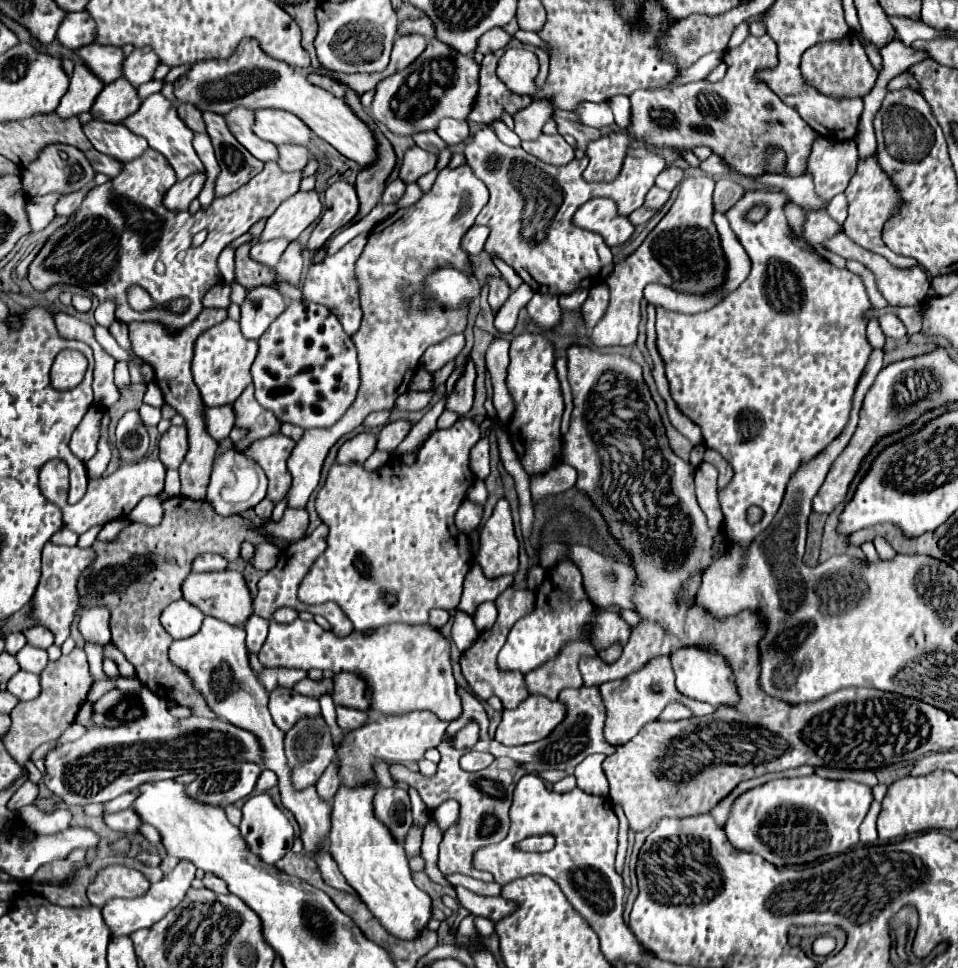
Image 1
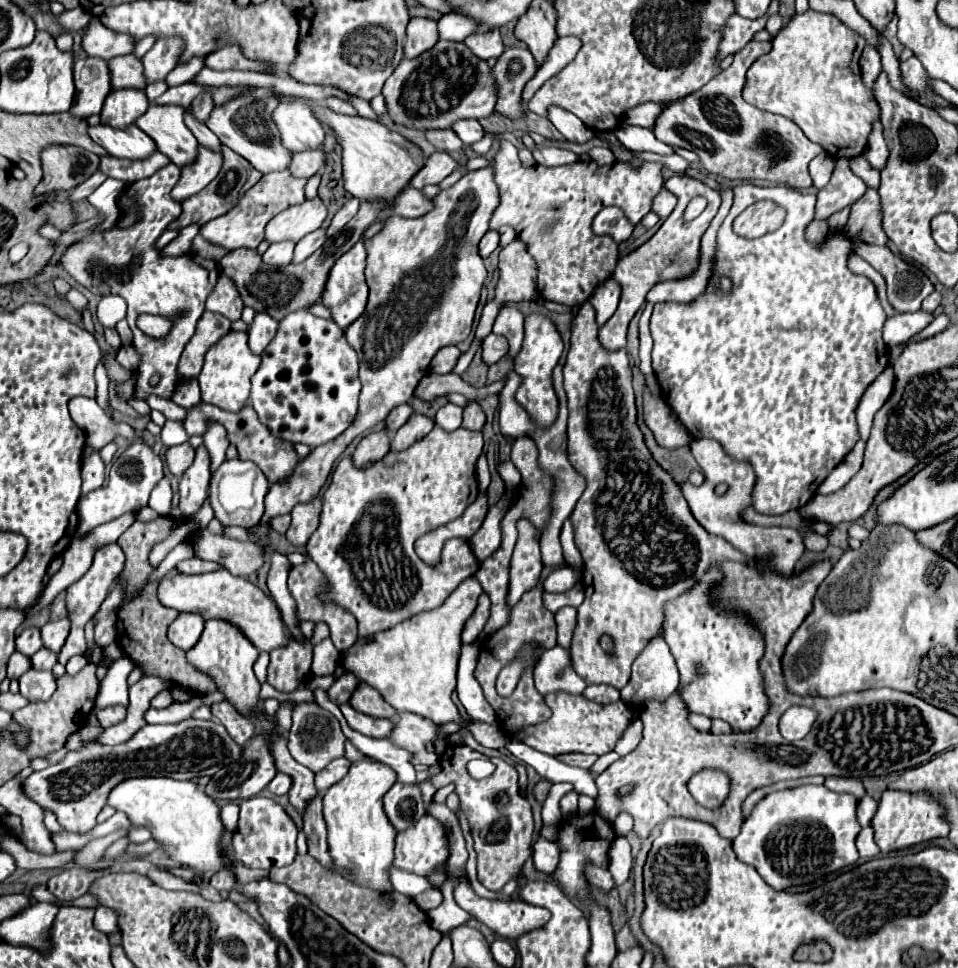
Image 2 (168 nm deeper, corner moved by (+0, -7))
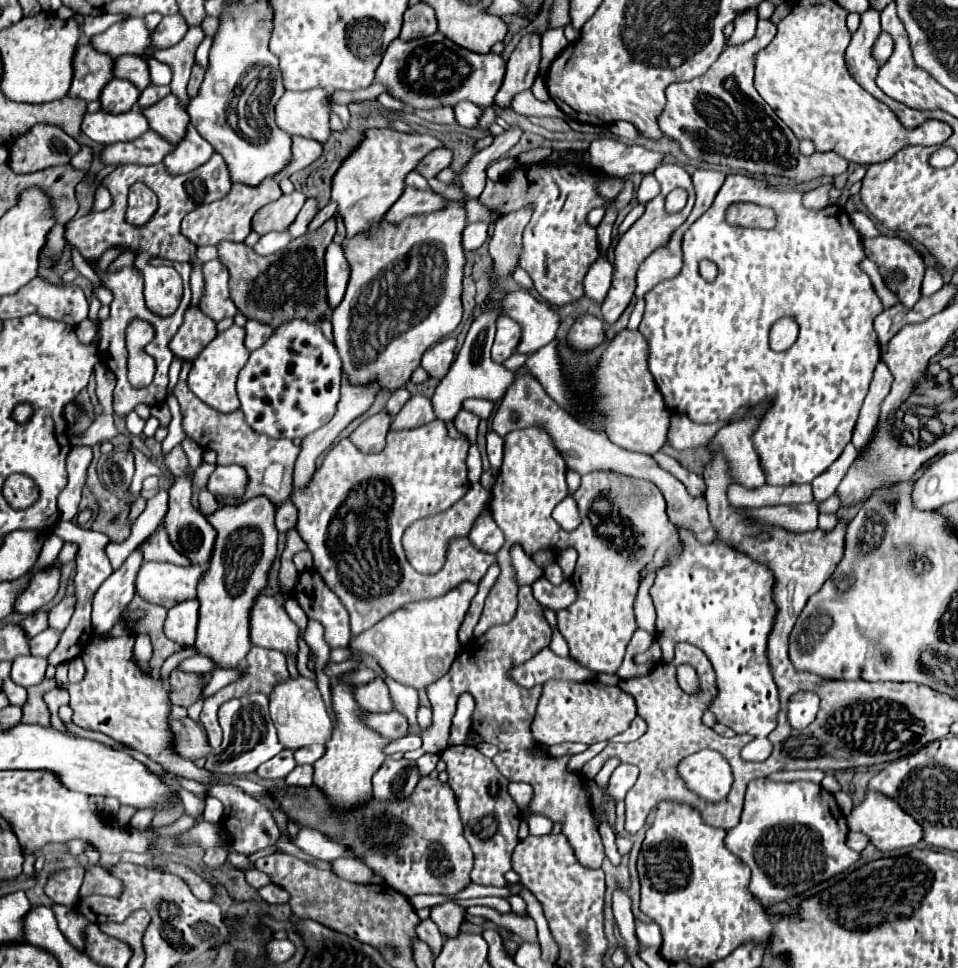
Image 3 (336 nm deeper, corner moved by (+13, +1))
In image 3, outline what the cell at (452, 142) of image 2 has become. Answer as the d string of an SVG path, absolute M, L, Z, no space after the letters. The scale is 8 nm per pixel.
M443 106L443 108L433 108L433 110L415 110L415 114L427 122L435 124L455 124L455 114L453 106Z

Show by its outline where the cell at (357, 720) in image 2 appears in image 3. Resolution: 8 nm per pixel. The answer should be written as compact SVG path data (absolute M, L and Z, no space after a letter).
M391 710L387 714L365 714L365 720L367 724L371 724L371 728L381 732L381 736L389 740L397 740L409 734L409 722L397 710Z

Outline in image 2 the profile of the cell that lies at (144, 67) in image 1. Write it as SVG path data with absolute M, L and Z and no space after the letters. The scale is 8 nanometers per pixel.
M158 40L142 58L146 84L164 80L176 66L176 52L180 52L180 40Z

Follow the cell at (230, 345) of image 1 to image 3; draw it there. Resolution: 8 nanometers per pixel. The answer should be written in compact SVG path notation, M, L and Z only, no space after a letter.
M233 324L229 330L217 334L215 340L211 340L205 346L205 350L197 356L197 360L193 362L193 368L189 372L187 382L189 382L191 392L199 400L203 400L205 404L209 404L211 408L215 408L219 412L235 412L239 408L235 382L237 382L237 376L239 376L241 368L249 360L249 350L245 348L243 340L245 340L245 328L239 328L239 326Z

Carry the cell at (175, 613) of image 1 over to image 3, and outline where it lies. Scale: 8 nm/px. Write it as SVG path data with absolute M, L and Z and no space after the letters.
M185 600L169 610L165 620L165 636L181 646L193 646L197 636L199 600Z

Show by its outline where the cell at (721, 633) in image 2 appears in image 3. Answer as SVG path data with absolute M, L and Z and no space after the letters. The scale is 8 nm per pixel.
M677 526L677 532L681 540L681 552L671 556L667 564L657 570L655 584L649 590L657 612L657 640L663 650L663 660L673 660L673 650L679 642L687 642L701 648L715 668L719 688L719 694L709 710L717 716L721 724L733 728L737 734L755 736L741 751L744 760L764 761L772 752L772 744L764 736L775 730L779 714L779 690L767 662L767 636L777 614L777 606L773 602L775 578L765 564L751 560L747 554L731 548L723 540L703 544L689 528Z

